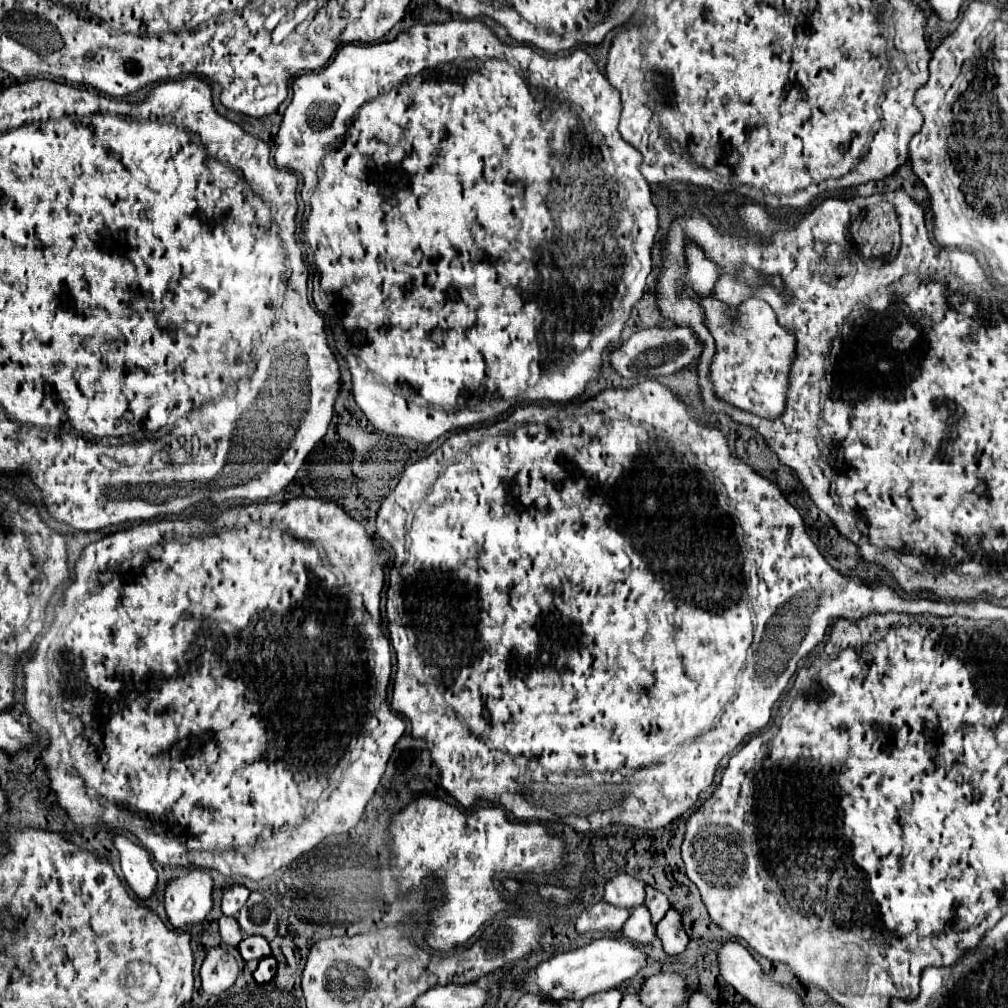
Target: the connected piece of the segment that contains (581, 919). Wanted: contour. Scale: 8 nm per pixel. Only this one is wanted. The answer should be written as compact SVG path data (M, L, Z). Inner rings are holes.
M600 900L590 904L576 920L576 932L594 932L594 930L610 930L618 932L628 920L630 910L622 910L618 906L610 906Z

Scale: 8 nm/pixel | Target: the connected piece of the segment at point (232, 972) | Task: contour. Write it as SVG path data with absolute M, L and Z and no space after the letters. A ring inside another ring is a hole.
M212 948L200 968L202 988L208 994L224 994L238 976L238 964L232 954L224 952L222 948Z

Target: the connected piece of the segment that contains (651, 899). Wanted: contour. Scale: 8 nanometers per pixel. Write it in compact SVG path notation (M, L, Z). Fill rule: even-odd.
M646 886L646 906L652 912L652 920L658 924L660 918L668 912L670 902L668 902L668 896L664 892L660 892L652 886Z

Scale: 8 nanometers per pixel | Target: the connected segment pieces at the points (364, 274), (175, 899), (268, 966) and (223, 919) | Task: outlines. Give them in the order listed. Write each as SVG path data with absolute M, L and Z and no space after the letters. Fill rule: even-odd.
M480 20L414 24L392 42L372 46L346 44L324 70L296 78L292 92L292 102L278 132L274 160L278 168L290 168L304 176L302 198L308 204L306 238L314 252L324 294L320 310L328 314L336 350L352 372L352 392L368 422L380 432L430 444L456 428L486 424L524 400L550 400L554 404L578 400L586 386L600 378L602 356L618 348L626 318L630 318L634 304L644 296L646 278L652 272L650 254L658 232L658 210L640 172L642 154L624 142L618 132L620 94L598 70L592 56L580 48L568 56L544 56L526 44L510 46ZM306 178L314 178L308 196ZM634 188L638 188L638 216L632 196Z
M200 868L172 878L164 890L164 904L170 924L178 930L184 930L202 922L212 910L212 892L214 880Z
M268 956L268 958L260 960L258 968L254 970L254 980L260 982L260 984L262 982L270 982L274 978L274 974L276 974L276 958Z
M220 916L218 924L220 924L220 936L222 936L222 940L226 944L230 944L230 946L238 946L238 942L244 938L244 934L242 934L236 918L232 918L232 916Z

